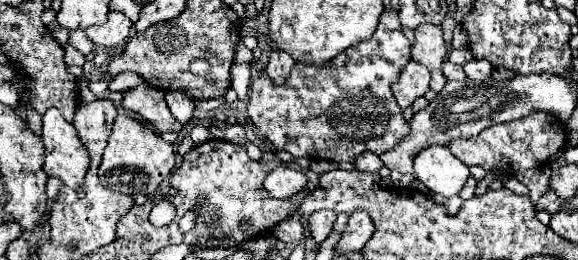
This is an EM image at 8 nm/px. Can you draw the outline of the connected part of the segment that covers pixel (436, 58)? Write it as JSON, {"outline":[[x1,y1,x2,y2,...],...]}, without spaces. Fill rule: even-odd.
{"outline":[[419,24,415,28,415,42,411,46,411,58,415,62,421,62,431,72,431,90,441,92,445,86,445,76,441,74,441,64,447,54,445,42,441,38,441,26,435,24]]}

